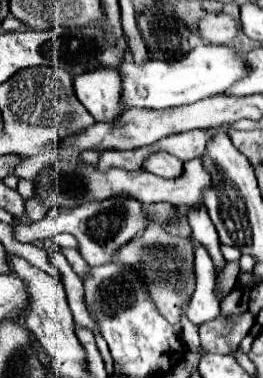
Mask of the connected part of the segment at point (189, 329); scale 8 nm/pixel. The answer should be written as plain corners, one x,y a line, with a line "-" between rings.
188,305
184,306
181,316
182,341
189,352
201,352
202,347
199,337
199,328
188,320
186,316
187,306

